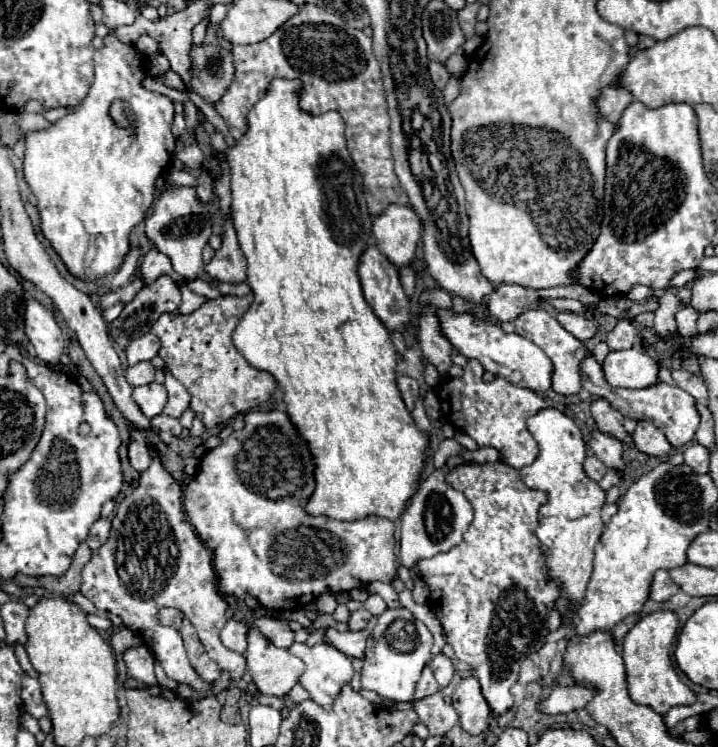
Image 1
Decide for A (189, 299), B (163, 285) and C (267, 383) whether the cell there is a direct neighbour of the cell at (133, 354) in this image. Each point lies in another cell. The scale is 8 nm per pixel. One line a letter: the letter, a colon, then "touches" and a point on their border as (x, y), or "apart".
A: apart
B: touches (137, 337)
C: touches (158, 339)

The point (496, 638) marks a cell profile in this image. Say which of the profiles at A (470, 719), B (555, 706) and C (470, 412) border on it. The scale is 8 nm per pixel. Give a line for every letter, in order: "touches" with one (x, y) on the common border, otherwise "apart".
A: touches (482, 694)
B: apart
C: touches (509, 465)

